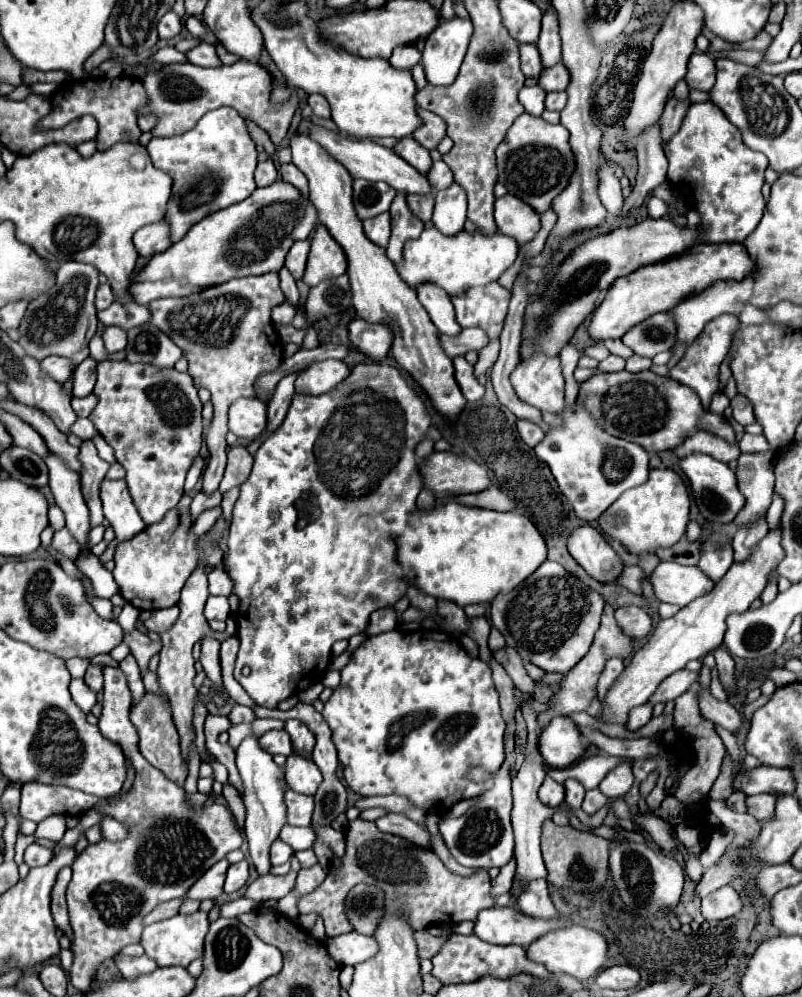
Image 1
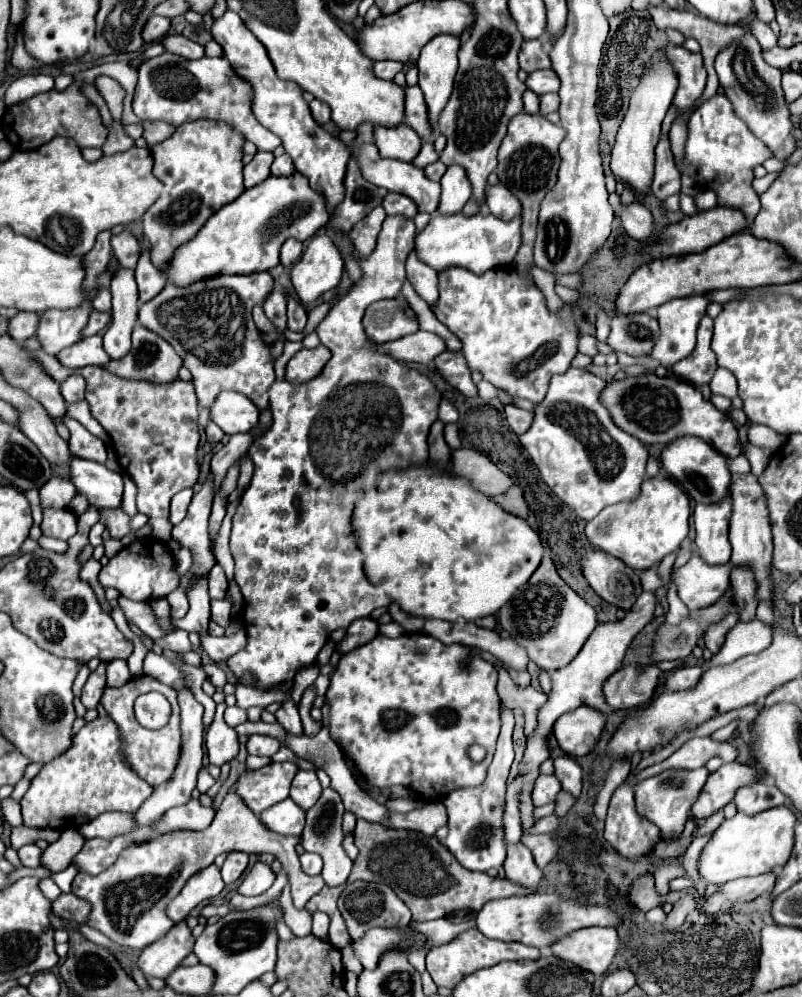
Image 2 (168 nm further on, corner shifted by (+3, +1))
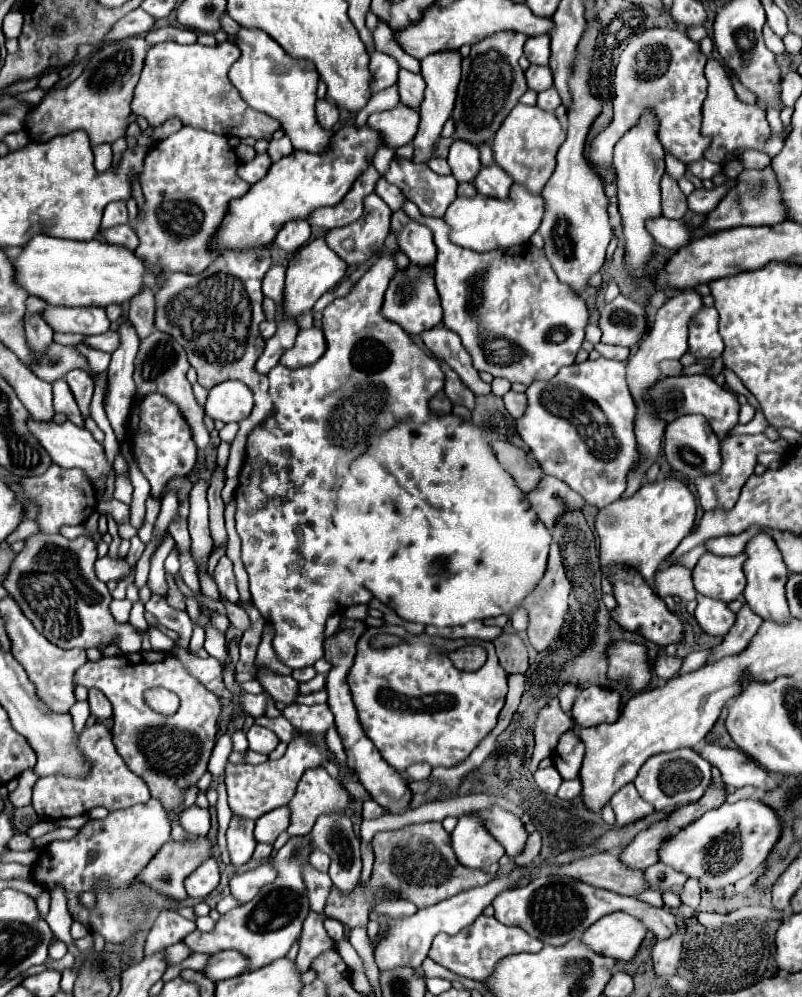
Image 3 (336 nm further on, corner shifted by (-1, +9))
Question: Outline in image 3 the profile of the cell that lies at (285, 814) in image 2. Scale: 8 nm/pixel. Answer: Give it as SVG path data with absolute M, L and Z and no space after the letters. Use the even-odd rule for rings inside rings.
M285 806L271 810L269 814L261 816L255 822L255 840L257 842L265 842L265 844L273 844L277 840L277 836L287 830L289 826L289 810Z

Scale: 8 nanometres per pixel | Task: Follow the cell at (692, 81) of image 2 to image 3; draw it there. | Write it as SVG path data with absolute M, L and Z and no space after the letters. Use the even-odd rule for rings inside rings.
M649 28L641 36L633 38L623 50L615 70L615 98L613 122L599 132L589 146L587 158L595 168L609 168L613 162L613 148L625 132L629 132L645 112L653 112L659 122L659 142L665 152L691 164L703 158L711 144L709 136L701 134L701 104L707 96L707 80L703 74L707 56L699 50L699 44L689 40L685 30Z

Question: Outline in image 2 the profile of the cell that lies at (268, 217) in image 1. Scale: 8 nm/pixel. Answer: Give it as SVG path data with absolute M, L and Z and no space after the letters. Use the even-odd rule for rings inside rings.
M297 172L287 178L271 176L213 214L197 232L197 238L191 238L185 246L177 248L177 254L173 254L169 266L165 266L163 276L175 286L189 286L221 274L255 274L271 270L279 264L279 252L287 238L303 242L323 228L327 220L325 200L311 190L305 176Z

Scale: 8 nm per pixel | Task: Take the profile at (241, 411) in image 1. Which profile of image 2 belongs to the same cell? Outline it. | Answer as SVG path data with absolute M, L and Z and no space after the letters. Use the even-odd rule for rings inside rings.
M223 392L211 406L211 420L225 432L249 432L259 422L259 408L239 392Z

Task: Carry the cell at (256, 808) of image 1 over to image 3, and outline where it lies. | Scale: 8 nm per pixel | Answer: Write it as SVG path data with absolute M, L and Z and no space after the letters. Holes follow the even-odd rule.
M269 862L257 866L255 870L249 870L245 874L237 874L231 878L229 888L231 888L231 896L239 902L239 904L247 904L253 896L257 896L257 892L273 882L277 876L277 872L271 868Z

